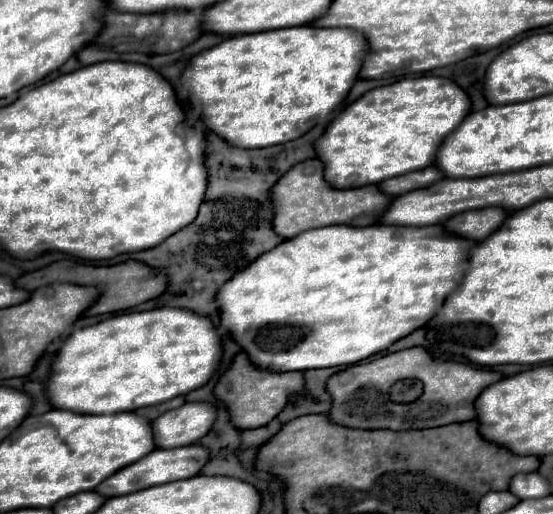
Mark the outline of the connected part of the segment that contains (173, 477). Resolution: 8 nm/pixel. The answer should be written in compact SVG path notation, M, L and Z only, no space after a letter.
M193 443L191 447L163 449L163 451L155 449L155 451L151 451L151 455L145 455L143 459L139 459L139 463L127 465L127 467L123 467L123 471L117 471L115 475L111 475L111 479L105 479L95 491L101 495L107 495L107 497L117 497L117 495L129 495L129 493L135 493L139 489L147 489L153 485L189 479L189 477L195 477L207 461L209 461L209 449L203 447L201 443Z

